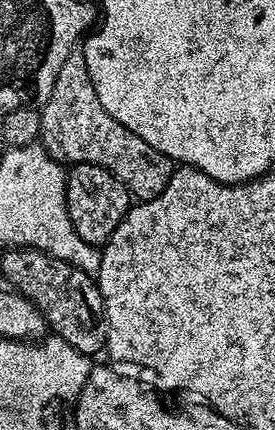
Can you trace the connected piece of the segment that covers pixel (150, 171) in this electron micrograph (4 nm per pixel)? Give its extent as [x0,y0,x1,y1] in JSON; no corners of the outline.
[39,50,174,202]

